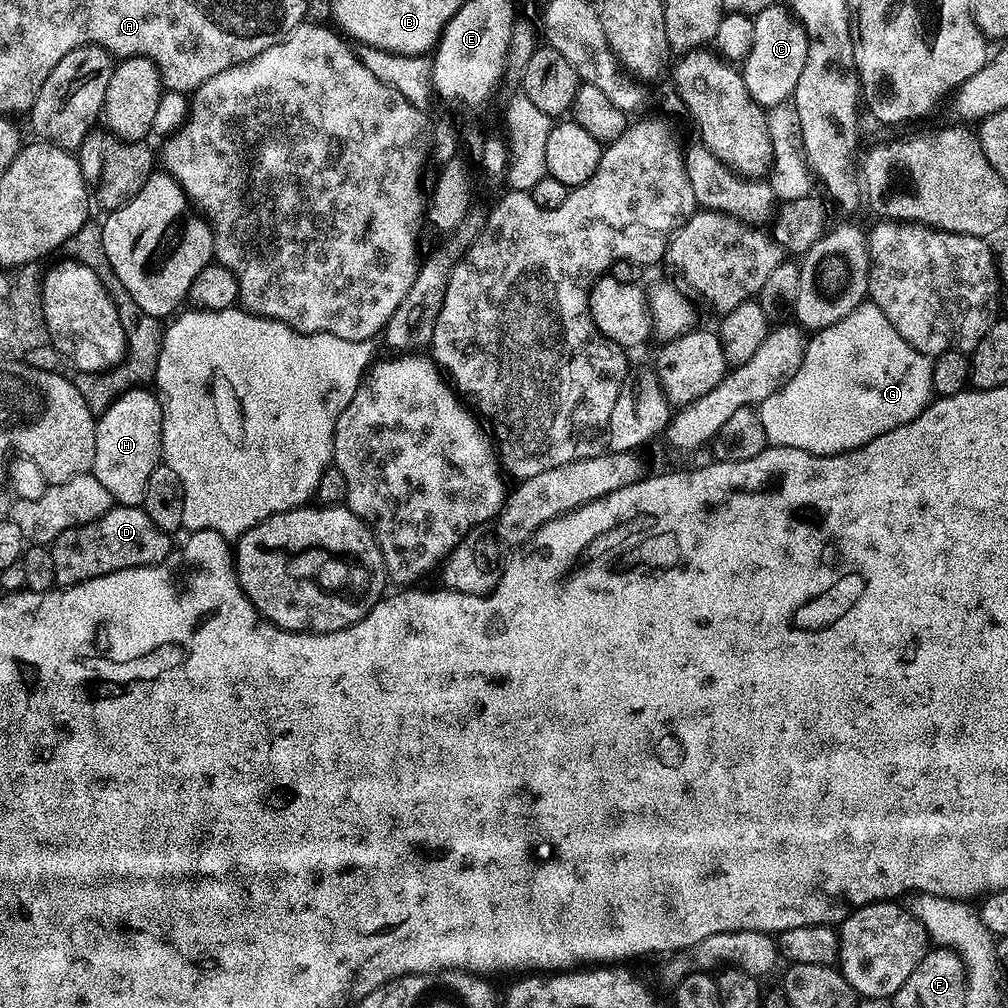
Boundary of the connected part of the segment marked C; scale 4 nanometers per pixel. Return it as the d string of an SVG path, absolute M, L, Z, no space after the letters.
M774 2L766 10L756 13L752 25L754 42L750 46L750 54L742 62L742 75L754 102L767 110L787 101L798 86L802 66L806 66L808 36L804 33L803 24L780 2Z

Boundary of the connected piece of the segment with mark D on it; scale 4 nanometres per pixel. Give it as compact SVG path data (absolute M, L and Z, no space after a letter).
M113 506L97 520L80 524L77 528L68 528L57 540L52 541L50 549L54 560L55 583L71 586L118 570L163 564L173 555L172 540L169 533L154 526L143 507Z

